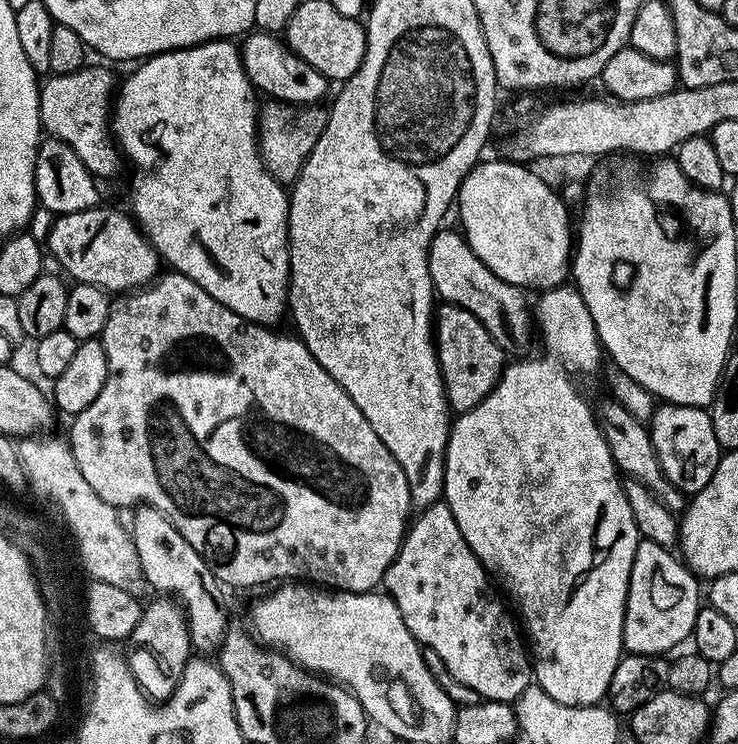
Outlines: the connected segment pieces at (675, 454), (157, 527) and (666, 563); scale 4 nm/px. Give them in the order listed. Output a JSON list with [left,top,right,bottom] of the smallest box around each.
[[650,403,722,494],[130,504,230,654],[624,539,702,656]]

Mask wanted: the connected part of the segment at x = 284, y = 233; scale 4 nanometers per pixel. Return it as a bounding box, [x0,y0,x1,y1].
[110,39,288,326]

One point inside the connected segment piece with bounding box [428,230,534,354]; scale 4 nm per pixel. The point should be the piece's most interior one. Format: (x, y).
(458, 276)

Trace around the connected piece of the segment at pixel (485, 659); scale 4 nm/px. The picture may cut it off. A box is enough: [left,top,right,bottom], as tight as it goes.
[383,502,534,702]

